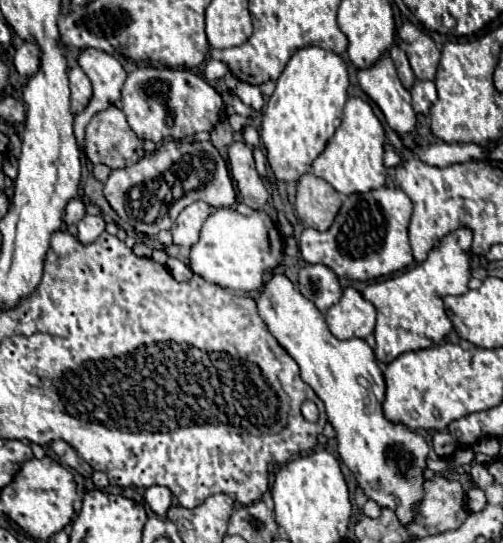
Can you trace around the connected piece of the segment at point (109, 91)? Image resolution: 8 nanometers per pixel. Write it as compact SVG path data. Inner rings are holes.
M84 49L80 53L78 63L84 69L84 73L90 77L92 91L94 91L88 107L80 115L76 115L76 119L74 119L74 135L76 135L78 145L82 149L84 129L88 125L88 121L96 113L108 109L110 105L114 105L120 99L120 91L122 91L122 83L126 79L126 71L112 55L98 51L98 49Z

